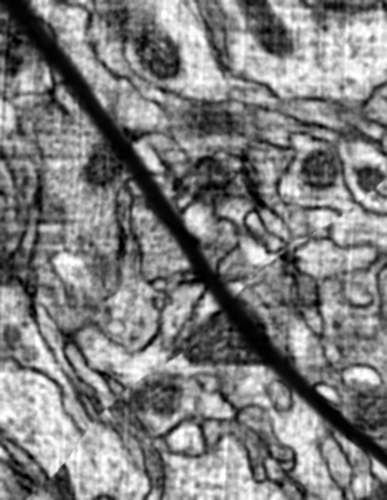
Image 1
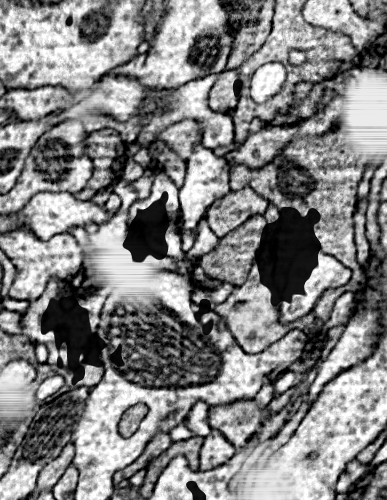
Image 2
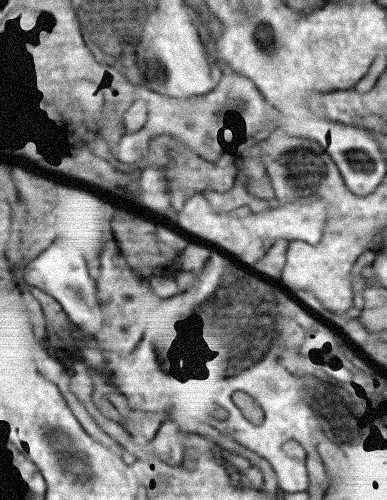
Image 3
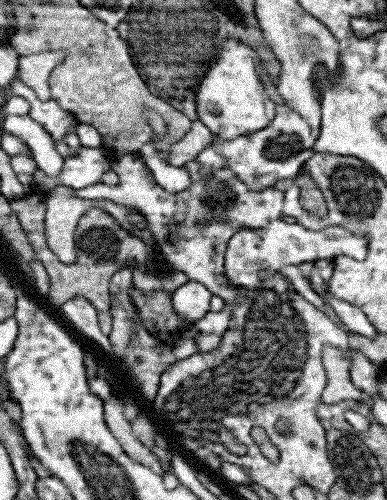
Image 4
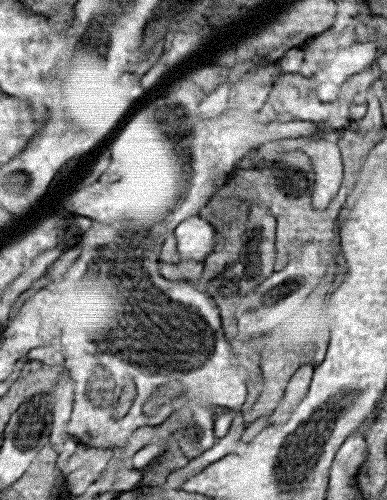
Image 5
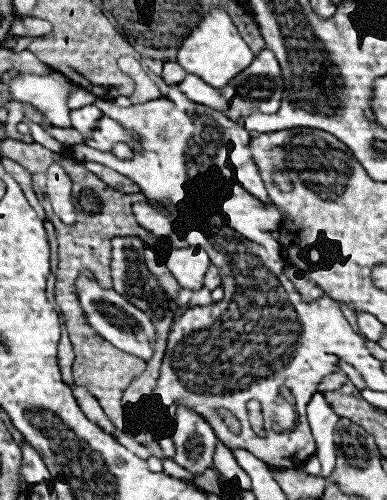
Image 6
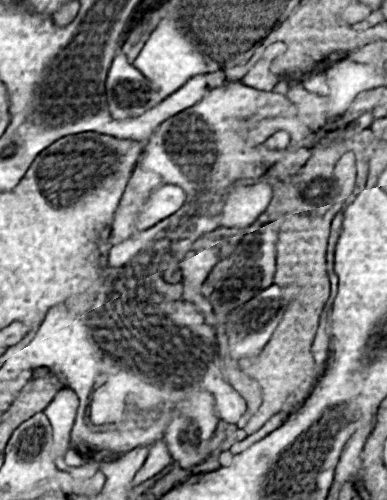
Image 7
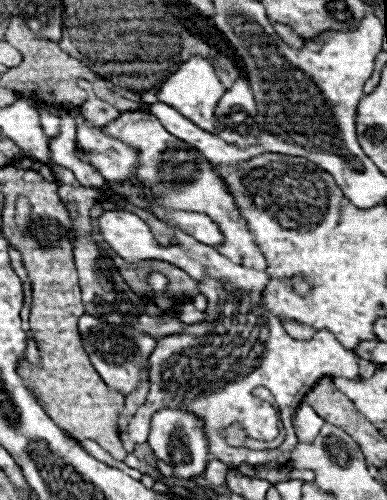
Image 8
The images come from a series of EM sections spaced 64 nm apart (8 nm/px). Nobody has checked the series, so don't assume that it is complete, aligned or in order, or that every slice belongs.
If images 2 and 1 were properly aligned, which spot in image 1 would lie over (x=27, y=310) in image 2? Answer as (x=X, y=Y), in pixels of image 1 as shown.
(x=352, y=316)

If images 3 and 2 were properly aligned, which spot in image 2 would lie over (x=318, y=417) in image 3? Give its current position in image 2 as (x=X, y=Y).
(x=65, y=434)

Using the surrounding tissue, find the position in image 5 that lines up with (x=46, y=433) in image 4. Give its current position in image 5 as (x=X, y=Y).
(x=360, y=395)

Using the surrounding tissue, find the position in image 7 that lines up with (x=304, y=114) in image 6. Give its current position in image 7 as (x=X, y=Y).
(x=83, y=119)

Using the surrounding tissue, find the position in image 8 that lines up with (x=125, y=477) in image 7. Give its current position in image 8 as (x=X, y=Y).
(x=246, y=494)

